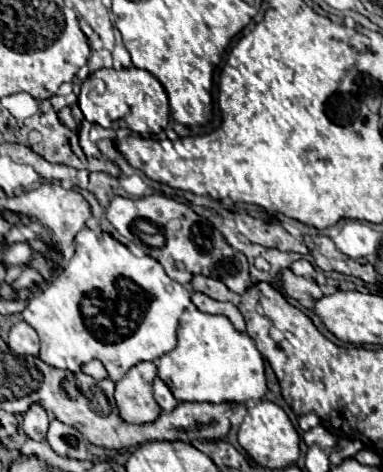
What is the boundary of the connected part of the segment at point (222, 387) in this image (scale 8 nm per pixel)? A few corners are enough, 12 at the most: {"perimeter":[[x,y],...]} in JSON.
{"perimeter":[[183,311],[157,377],[177,401],[267,391],[265,361],[227,317]]}

